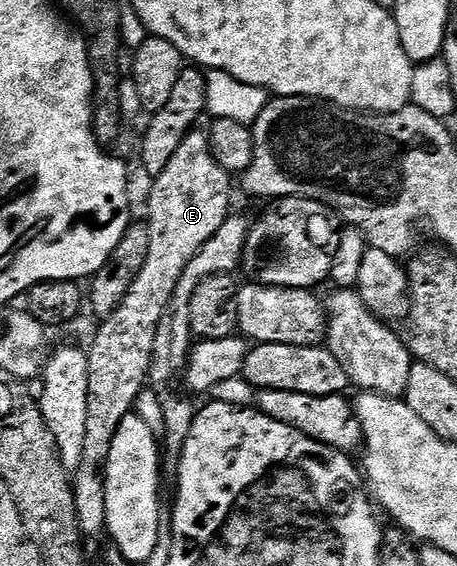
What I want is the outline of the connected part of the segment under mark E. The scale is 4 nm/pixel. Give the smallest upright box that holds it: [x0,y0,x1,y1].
[70,129,232,536]

